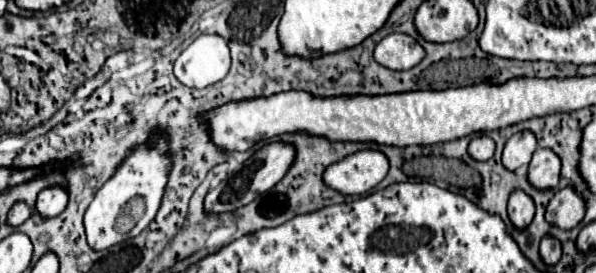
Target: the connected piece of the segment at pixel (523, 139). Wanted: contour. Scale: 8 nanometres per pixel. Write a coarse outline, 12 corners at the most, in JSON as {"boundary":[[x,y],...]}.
{"boundary":[[529,131],[505,143],[501,163],[509,171],[527,169],[537,149]]}

